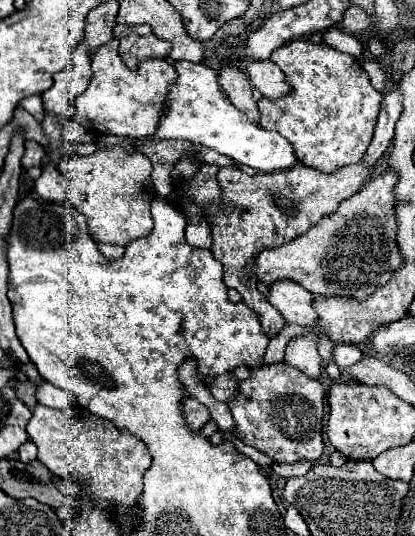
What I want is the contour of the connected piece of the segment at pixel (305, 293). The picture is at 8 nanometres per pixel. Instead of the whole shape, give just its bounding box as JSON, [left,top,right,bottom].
[267,280,317,326]

